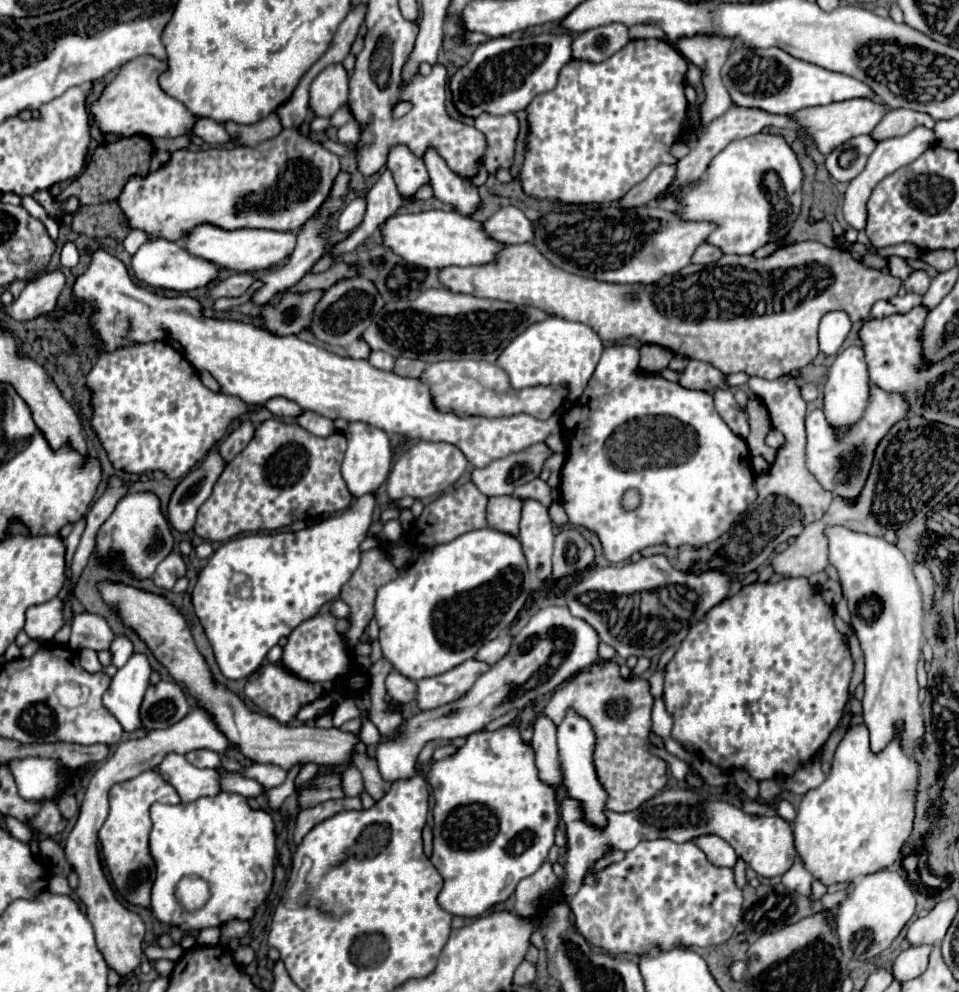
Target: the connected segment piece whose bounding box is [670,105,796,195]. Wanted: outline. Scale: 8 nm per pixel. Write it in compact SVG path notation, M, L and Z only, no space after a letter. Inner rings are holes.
M732 105L724 115L720 115L718 119L714 119L700 135L698 139L692 143L692 149L690 153L680 159L680 171L676 171L674 175L674 183L670 187L672 195L676 195L676 191L680 191L680 187L700 179L708 167L708 163L730 143L730 141L736 141L736 139L744 139L744 137L750 137L750 135L756 135L760 133L764 127L778 127L778 129L796 129L796 123L790 121L790 117L784 117L784 115L772 115L772 113L766 113L762 109L754 109L754 107L738 107L738 105Z

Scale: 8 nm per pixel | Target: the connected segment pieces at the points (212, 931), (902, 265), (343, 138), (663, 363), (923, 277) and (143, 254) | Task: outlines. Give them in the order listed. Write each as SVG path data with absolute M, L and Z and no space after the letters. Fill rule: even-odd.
M206 927L198 931L198 945L216 945L220 941L220 927Z
M892 257L892 259L890 259L890 273L892 273L894 277L898 277L898 279L904 281L912 271L914 271L914 269L912 269L904 259L900 259L900 257Z
M348 121L337 133L338 141L344 144L355 144L360 137L360 127L356 121Z
M640 345L640 371L652 373L658 369L666 369L670 359L674 357L668 349L656 345Z
M914 271L906 281L904 281L904 287L906 291L910 293L918 293L918 295L924 295L930 287L930 277L924 273L924 271Z
M152 239L140 245L140 249L132 255L130 261L132 273L136 279L142 283L154 287L154 289L170 289L178 293L186 293L198 287L206 287L210 281L216 279L218 267L214 263L208 263L206 259L196 259L194 255L188 255L184 247L176 241L166 241L166 239Z

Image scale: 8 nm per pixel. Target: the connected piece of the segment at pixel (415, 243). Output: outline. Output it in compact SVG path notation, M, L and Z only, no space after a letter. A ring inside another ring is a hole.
M424 211L424 213L408 213L394 215L384 221L382 229L384 245L400 255L404 261L426 267L426 269L442 269L450 265L484 265L492 263L496 251L504 247L502 243L490 239L482 229L482 223L476 219L464 219L464 215L456 215L456 211Z

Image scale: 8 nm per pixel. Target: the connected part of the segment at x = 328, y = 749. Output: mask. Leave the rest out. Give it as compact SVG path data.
M100 583L100 593L104 601L120 613L124 623L132 627L150 647L154 657L170 671L174 681L186 683L188 691L198 699L200 707L208 707L208 711L216 711L216 719L220 719L220 731L236 743L236 747L252 761L256 763L272 763L288 771L296 763L318 763L324 767L334 767L334 765L344 765L352 757L352 739L356 735L344 733L336 727L332 729L320 729L320 727L310 727L310 725L284 725L278 723L272 717L258 715L250 711L244 701L234 695L230 689L224 685L216 683L212 679L212 673L204 661L204 657L198 653L192 633L184 621L184 617L178 613L176 607L172 607L164 597L146 593L140 589L134 589L124 583Z

